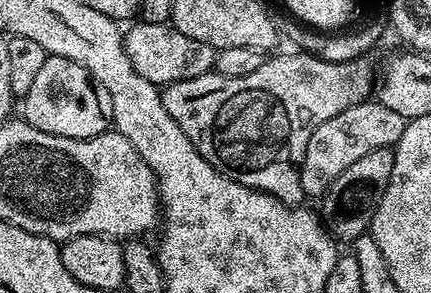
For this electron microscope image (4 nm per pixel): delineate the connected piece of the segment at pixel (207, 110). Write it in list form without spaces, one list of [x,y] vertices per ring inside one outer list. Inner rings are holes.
[[[306,53],[295,54],[274,54],[266,58],[265,63],[255,69],[255,73],[247,73],[247,77],[210,73],[170,83],[164,88],[161,97],[167,113],[175,117],[175,125],[187,133],[191,145],[195,145],[197,152],[214,169],[231,177],[231,181],[249,187],[252,191],[267,193],[286,205],[306,202],[307,196],[301,184],[301,166],[311,141],[311,133],[315,133],[319,125],[331,121],[331,117],[343,113],[354,103],[366,102],[375,91],[375,71],[373,75],[365,61],[332,63]]]

